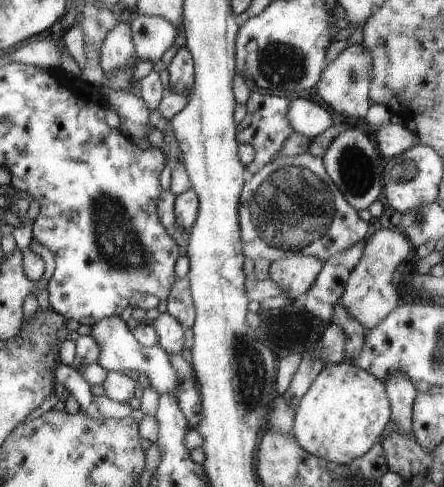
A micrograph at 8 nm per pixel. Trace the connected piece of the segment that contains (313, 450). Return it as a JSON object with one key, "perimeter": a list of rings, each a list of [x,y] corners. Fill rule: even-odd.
{"perimeter":[[[344,360],[335,364],[328,364],[312,380],[294,409],[293,438],[310,455],[335,464],[350,463],[353,459],[362,457],[369,450],[369,447],[373,446],[376,437],[380,433],[384,433],[382,429],[388,423],[388,419],[391,419],[392,414],[392,408],[388,407],[389,397],[386,397],[386,394],[383,381],[370,375],[362,368]]]}

